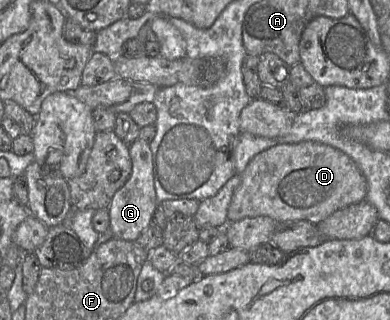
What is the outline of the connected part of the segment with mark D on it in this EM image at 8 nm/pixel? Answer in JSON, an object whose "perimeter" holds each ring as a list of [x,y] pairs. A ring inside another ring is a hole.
{"perimeter":[[[301,141],[298,143],[284,143],[278,144],[271,148],[268,148],[265,151],[262,151],[256,154],[248,163],[245,170],[240,174],[241,182],[239,186],[235,189],[229,208],[228,208],[228,221],[235,222],[242,220],[243,218],[247,217],[258,217],[258,216],[268,216],[275,220],[277,223],[279,222],[286,222],[286,221],[300,221],[305,220],[309,221],[313,224],[317,224],[320,221],[324,220],[335,211],[345,208],[351,204],[360,202],[366,198],[367,194],[367,180],[356,165],[356,163],[344,152],[320,143],[316,141]]]}

